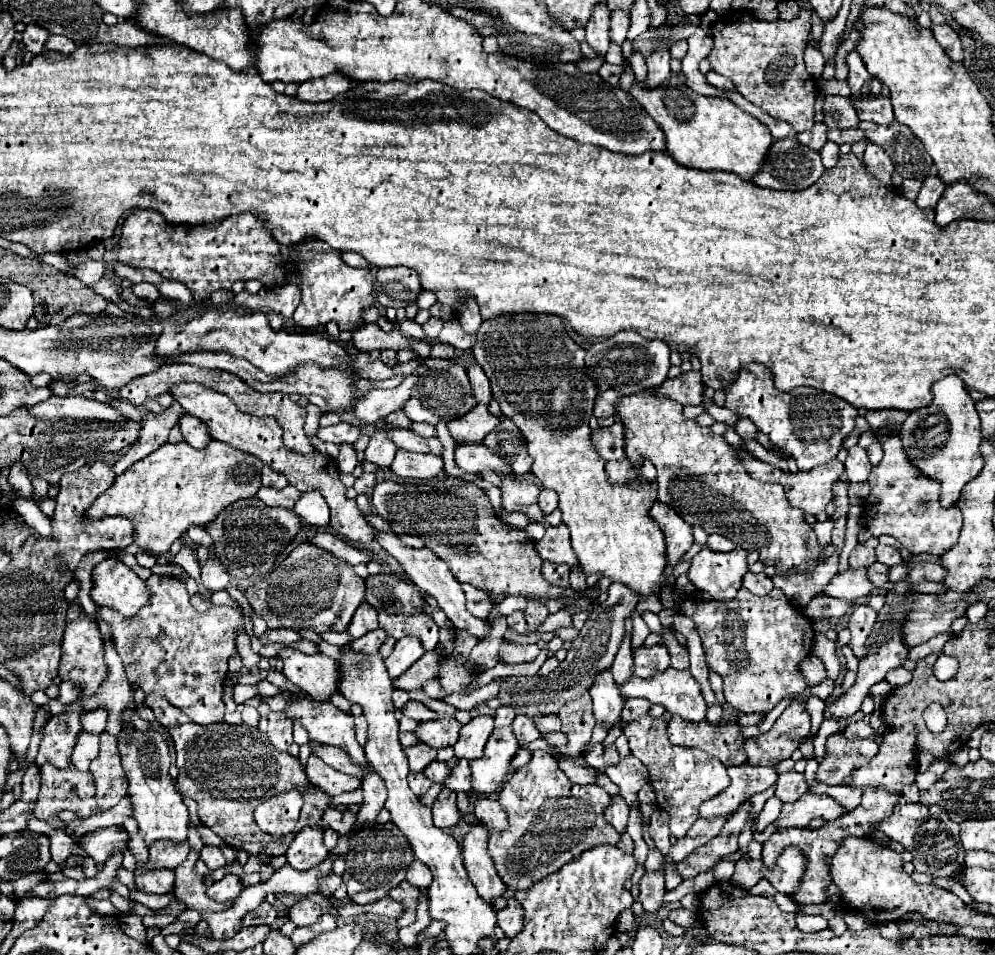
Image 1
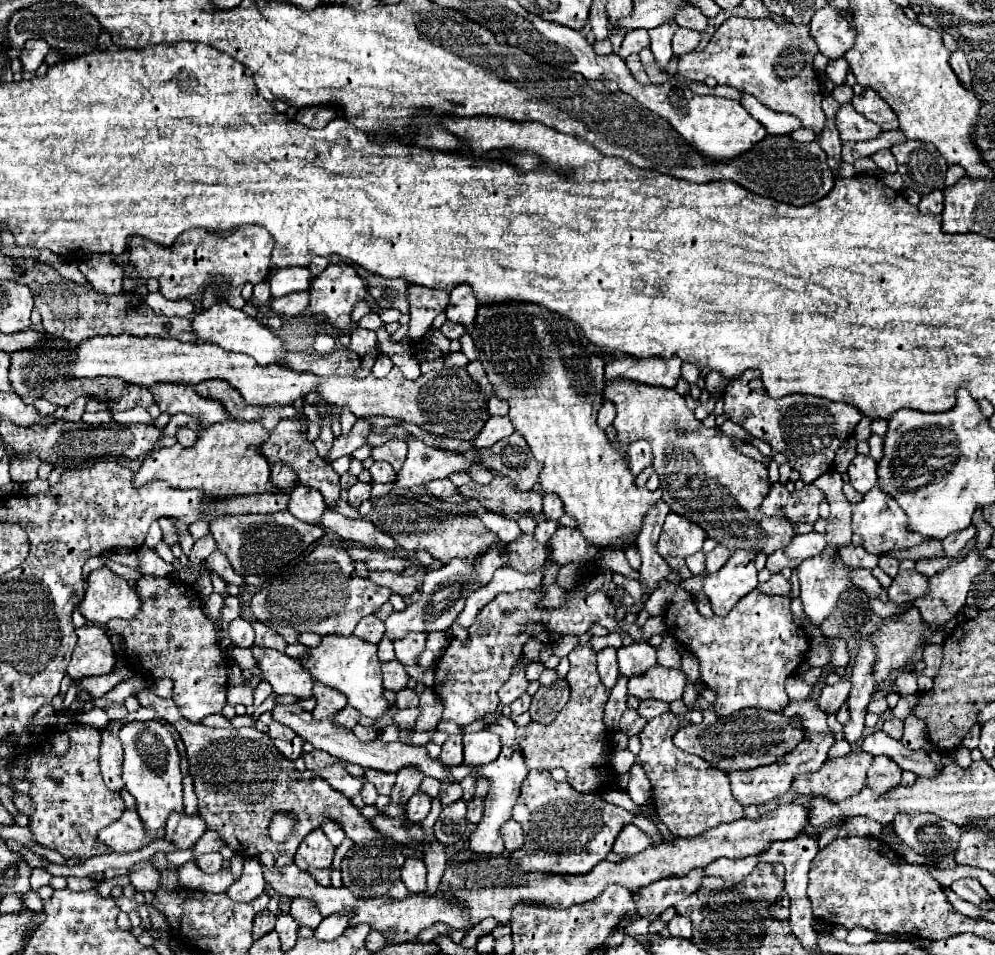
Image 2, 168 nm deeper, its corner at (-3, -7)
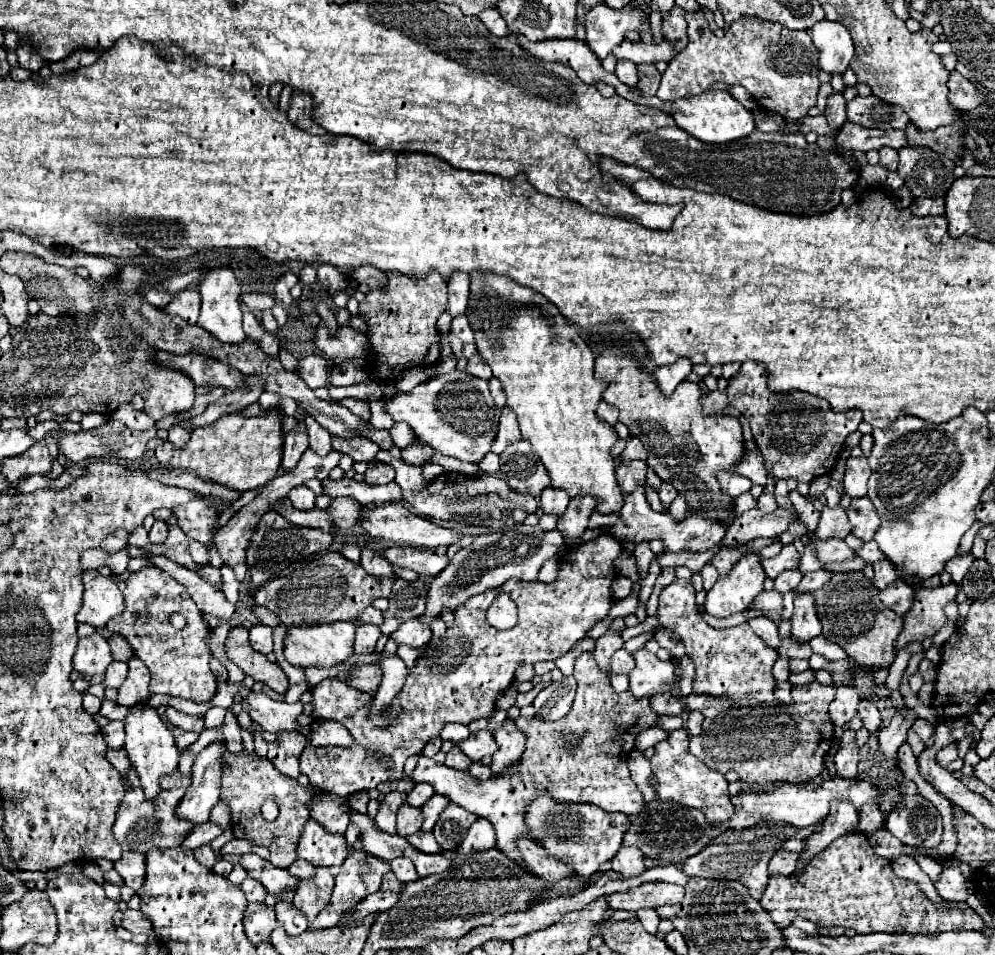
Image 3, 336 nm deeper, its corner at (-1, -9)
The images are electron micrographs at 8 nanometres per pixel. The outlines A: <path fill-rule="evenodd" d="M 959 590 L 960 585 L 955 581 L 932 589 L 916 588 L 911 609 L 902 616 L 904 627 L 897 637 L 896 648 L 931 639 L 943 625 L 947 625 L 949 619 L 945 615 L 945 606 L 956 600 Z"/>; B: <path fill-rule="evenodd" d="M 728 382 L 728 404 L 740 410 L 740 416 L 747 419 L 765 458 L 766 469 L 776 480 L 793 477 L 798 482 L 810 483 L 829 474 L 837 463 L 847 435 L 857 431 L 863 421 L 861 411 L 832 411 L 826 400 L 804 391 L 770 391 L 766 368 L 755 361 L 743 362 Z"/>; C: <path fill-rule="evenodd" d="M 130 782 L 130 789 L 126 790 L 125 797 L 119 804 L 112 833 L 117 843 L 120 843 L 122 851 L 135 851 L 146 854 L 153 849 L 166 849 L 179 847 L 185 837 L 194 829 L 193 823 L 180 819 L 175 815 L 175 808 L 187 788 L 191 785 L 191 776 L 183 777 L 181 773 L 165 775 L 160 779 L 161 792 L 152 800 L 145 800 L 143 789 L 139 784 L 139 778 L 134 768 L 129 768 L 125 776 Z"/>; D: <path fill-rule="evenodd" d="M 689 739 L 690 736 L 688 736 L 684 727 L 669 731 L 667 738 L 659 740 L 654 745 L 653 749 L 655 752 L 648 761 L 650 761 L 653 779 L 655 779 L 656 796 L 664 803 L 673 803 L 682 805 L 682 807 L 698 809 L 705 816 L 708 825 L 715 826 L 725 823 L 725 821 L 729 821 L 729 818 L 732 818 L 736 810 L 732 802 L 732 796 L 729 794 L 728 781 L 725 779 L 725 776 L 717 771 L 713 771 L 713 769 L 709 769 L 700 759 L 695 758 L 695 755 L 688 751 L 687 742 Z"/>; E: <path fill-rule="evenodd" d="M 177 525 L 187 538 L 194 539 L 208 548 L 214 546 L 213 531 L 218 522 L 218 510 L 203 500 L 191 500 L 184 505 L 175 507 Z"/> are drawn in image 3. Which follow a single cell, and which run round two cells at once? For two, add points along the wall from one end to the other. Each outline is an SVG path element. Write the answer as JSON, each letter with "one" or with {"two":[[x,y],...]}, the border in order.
{"A":"one","B":"one","C":"one","D":"one","E":"one"}

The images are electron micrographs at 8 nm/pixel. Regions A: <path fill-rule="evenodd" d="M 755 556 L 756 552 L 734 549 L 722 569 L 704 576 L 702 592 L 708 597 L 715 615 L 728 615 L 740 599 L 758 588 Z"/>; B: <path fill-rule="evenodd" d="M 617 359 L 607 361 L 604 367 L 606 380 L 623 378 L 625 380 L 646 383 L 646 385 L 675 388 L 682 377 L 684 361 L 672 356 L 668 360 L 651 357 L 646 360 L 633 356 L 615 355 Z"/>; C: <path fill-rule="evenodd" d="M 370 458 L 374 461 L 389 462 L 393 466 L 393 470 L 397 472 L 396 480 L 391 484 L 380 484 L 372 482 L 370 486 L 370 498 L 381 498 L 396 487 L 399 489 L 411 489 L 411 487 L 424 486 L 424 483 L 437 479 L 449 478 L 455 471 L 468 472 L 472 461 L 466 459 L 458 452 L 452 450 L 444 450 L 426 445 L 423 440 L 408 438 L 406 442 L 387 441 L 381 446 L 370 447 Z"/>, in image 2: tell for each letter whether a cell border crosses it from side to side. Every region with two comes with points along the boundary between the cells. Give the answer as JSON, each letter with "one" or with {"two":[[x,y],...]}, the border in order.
{"A":"one","B":"one","C":{"two":[[406,442],[406,455],[397,472]]}}

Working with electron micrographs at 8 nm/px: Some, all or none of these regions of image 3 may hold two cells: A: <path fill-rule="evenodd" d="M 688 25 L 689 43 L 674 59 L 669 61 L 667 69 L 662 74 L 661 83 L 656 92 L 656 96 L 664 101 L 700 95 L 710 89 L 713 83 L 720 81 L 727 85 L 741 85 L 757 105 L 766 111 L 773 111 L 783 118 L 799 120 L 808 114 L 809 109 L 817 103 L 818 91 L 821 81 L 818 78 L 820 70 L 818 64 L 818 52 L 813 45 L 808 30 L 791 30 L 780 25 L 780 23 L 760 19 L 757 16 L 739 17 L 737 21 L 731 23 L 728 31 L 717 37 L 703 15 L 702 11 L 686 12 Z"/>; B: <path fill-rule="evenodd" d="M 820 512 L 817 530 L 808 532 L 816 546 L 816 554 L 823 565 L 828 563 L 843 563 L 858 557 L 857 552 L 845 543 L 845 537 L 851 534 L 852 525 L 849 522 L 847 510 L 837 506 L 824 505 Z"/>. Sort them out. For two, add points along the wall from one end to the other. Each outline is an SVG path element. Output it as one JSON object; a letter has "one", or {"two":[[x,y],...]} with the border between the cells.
{"A":"one","B":{"two":[[814,532],[818,539],[839,538],[843,540]]}}

